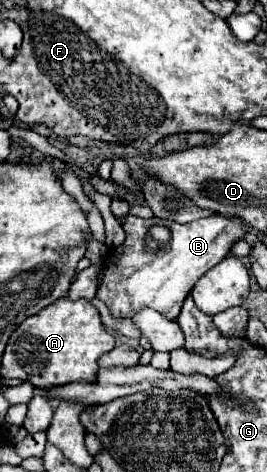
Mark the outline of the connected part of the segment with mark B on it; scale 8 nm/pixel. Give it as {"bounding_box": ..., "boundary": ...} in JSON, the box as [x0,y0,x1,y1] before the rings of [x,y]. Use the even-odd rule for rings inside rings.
{"bounding_box":[97,215,247,319],"boundary":[[[127,215],[123,221],[123,229],[125,229],[125,241],[119,247],[113,247],[107,255],[107,261],[103,263],[103,277],[97,289],[97,297],[109,307],[113,317],[131,317],[139,307],[151,307],[155,311],[159,311],[163,317],[167,319],[177,319],[181,305],[185,301],[185,297],[189,295],[189,291],[193,289],[195,281],[211,267],[215,267],[233,247],[233,243],[245,239],[247,233],[247,225],[239,219],[239,217],[225,217],[225,215],[213,215],[207,219],[197,219],[191,223],[175,223],[175,221],[157,221],[157,217],[153,219],[141,219],[135,215]],[[153,225],[165,225],[171,231],[171,239],[167,245],[157,247],[157,249],[149,249],[147,237],[149,237],[149,229]]]}

